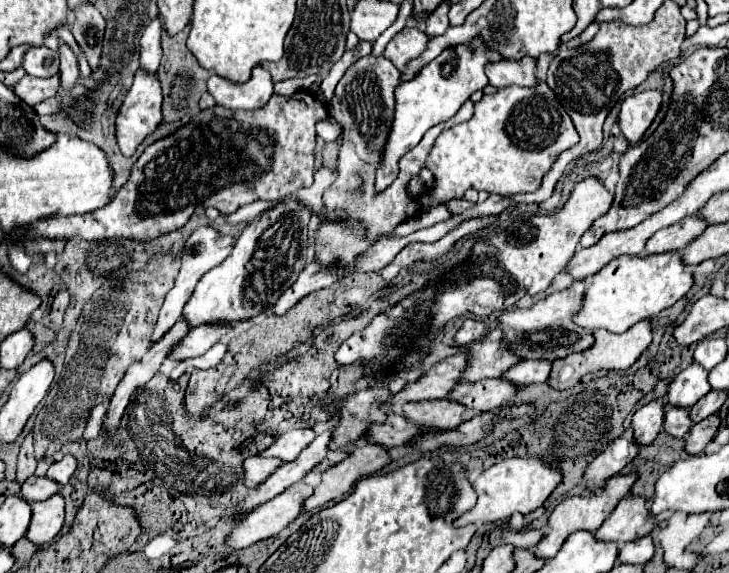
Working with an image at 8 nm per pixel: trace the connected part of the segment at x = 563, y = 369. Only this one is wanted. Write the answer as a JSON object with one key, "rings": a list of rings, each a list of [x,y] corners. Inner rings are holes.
{"rings":[[[639,321],[637,325],[627,329],[625,333],[609,333],[605,329],[597,329],[591,335],[593,335],[595,343],[589,349],[585,349],[581,353],[573,353],[565,359],[555,359],[551,363],[551,373],[549,373],[549,379],[547,379],[549,387],[569,389],[587,373],[597,373],[597,371],[603,371],[603,369],[615,369],[617,371],[617,369],[631,367],[651,343],[651,323],[649,321]]]}

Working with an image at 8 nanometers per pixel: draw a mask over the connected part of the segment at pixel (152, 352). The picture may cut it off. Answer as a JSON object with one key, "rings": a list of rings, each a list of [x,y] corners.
{"rings":[[[179,319],[177,325],[173,325],[173,329],[169,329],[169,333],[157,345],[153,345],[141,361],[137,361],[129,367],[129,371],[125,373],[123,381],[119,383],[119,387],[117,387],[113,399],[111,399],[107,421],[105,421],[107,431],[113,431],[119,425],[133,391],[143,387],[159,371],[161,363],[165,361],[165,353],[169,353],[169,345],[173,345],[173,341],[181,339],[185,331],[189,331],[189,325],[185,325],[185,321]]]}

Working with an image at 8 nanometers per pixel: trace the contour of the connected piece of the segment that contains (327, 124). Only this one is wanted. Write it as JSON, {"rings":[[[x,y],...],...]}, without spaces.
{"rings":[[[327,115],[323,121],[317,123],[317,135],[323,139],[323,141],[335,141],[341,133],[341,125],[331,117]]]}

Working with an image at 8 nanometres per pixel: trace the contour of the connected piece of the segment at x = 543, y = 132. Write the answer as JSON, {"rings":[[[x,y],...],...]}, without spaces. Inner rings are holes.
{"rings":[[[545,81],[527,89],[499,89],[493,95],[483,95],[467,123],[445,129],[437,137],[433,151],[425,161],[435,177],[429,195],[435,203],[445,203],[461,199],[467,189],[497,195],[531,193],[559,153],[577,145],[577,141],[579,137],[571,117]]]}

